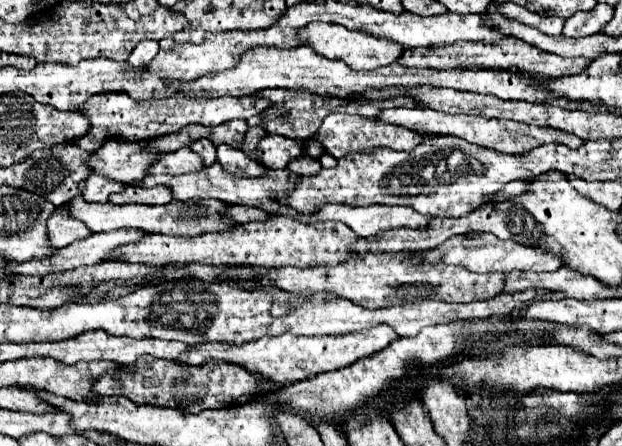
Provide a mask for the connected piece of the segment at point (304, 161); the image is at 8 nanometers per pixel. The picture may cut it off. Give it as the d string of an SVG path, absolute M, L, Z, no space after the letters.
M301 155L301 157L295 157L287 169L295 175L311 175L311 173L317 173L321 169L321 163L309 155Z

